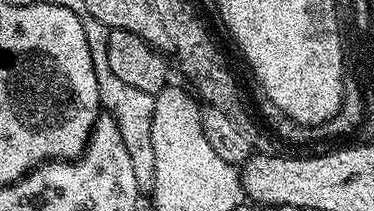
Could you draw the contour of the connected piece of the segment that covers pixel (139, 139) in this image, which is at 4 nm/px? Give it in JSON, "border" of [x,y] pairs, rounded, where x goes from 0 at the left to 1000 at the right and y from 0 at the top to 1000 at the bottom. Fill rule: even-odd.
{"border":[[[243,85],[225,95],[230,180],[241,199],[241,246],[251,294],[251,332],[262,370],[270,498],[316,578],[326,616],[326,664],[348,725],[348,758],[358,768],[358,844],[369,844],[377,915],[404,915],[412,844],[412,673],[406,668],[406,583],[412,578],[412,493],[417,460],[390,427],[369,427],[369,408],[348,408],[348,389],[326,389],[305,332],[294,332],[294,256],[286,251],[289,156],[294,147],[273,104]]]}

